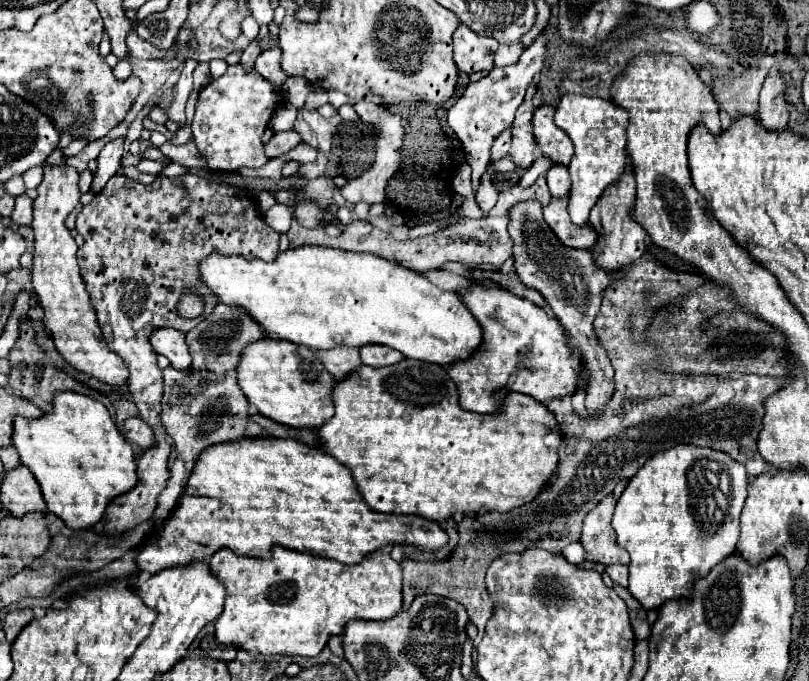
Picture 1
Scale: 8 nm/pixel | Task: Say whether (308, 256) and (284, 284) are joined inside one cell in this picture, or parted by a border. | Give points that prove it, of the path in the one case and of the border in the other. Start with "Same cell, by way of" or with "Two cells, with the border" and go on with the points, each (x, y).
Same cell, by way of (299, 272)

